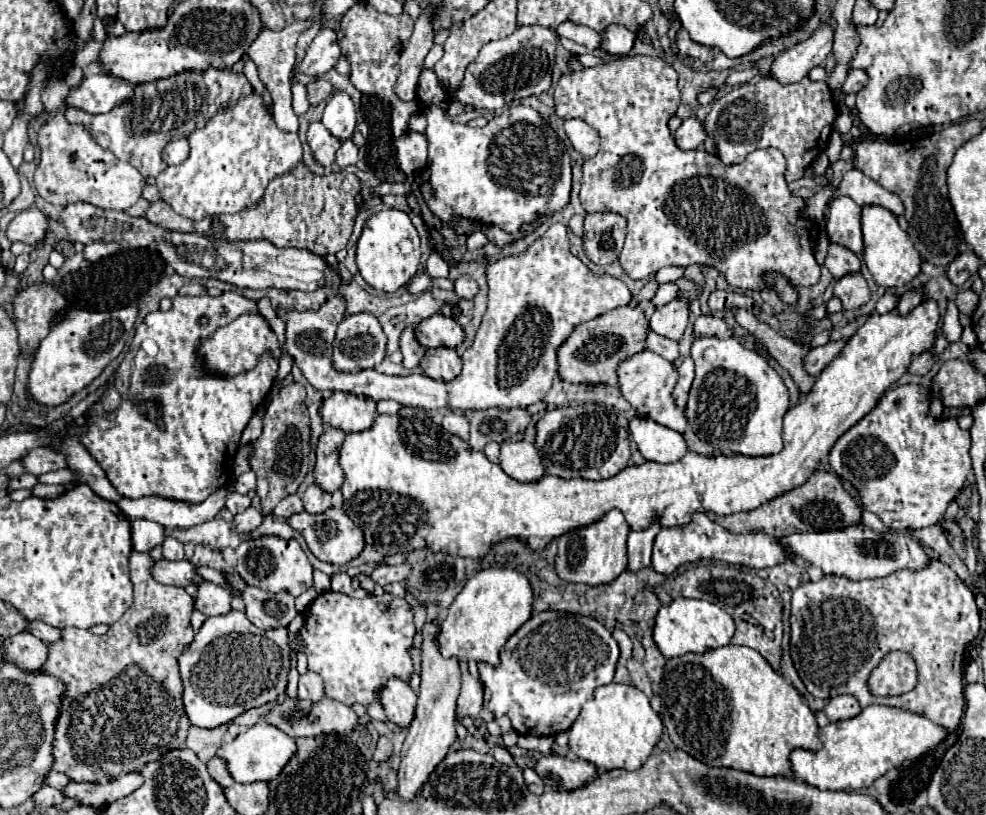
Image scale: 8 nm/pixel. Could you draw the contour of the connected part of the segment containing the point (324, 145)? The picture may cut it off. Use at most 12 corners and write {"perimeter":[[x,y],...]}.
{"perimeter":[[320,121],[308,127],[308,145],[318,163],[334,163],[340,147]]}

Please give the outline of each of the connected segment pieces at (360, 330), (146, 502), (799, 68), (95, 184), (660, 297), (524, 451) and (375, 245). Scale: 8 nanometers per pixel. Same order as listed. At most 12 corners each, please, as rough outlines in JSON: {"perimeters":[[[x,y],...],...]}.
{"perimeters":[[[372,313],[336,331],[334,367],[356,373],[382,363],[386,335]],[[228,487],[204,503],[160,497],[124,497],[118,507],[130,521],[148,519],[166,529],[214,519],[226,507]],[[826,25],[808,41],[778,55],[770,77],[802,81],[832,51]],[[62,111],[40,127],[52,205],[126,211],[146,177]],[[664,283],[658,287],[652,303],[666,305],[676,297],[678,285]],[[528,441],[500,443],[500,467],[520,483],[546,475]],[[404,211],[370,215],[362,279],[396,293],[418,271],[420,237]]]}

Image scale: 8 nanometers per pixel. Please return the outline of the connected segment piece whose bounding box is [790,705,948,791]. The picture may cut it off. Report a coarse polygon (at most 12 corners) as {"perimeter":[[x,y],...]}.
{"perimeter":[[872,705],[792,751],[796,779],[860,791],[938,747],[920,713]]}

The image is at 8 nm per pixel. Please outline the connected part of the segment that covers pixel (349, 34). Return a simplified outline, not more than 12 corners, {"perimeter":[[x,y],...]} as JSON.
{"perimeter":[[354,3],[338,45],[370,137],[426,109],[394,91],[414,19]]}

